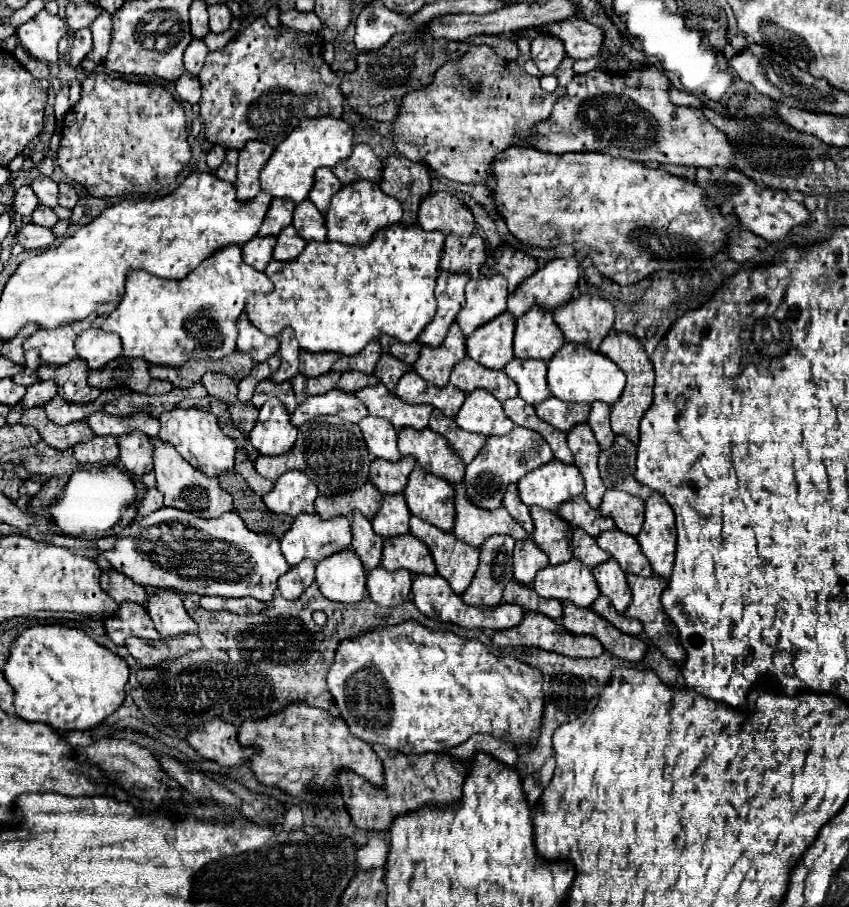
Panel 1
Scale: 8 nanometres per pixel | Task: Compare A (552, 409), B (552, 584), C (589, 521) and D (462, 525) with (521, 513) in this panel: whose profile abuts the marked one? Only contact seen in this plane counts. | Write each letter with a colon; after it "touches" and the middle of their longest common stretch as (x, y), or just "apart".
A: apart
B: apart
C: apart
D: touches (516, 521)

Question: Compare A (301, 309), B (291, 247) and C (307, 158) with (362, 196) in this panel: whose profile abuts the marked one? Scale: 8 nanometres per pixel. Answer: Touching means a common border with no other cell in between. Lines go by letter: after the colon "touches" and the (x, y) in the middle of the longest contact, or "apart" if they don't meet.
A: touches (368, 244)
B: apart
C: apart

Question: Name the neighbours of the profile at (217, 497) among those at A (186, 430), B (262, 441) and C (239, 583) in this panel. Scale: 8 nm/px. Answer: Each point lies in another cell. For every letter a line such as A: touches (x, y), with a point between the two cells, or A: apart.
A: touches (185, 459)
B: apart
C: touches (196, 514)

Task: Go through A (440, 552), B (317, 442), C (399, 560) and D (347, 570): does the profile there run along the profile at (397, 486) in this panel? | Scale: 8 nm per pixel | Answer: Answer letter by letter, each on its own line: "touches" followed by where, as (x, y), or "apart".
A: apart
B: touches (368, 470)
C: apart
D: apart

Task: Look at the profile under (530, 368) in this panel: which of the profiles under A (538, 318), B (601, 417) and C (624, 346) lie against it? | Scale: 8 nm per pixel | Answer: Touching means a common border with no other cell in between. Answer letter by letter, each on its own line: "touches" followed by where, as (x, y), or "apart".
A: touches (530, 359)
B: apart
C: apart

